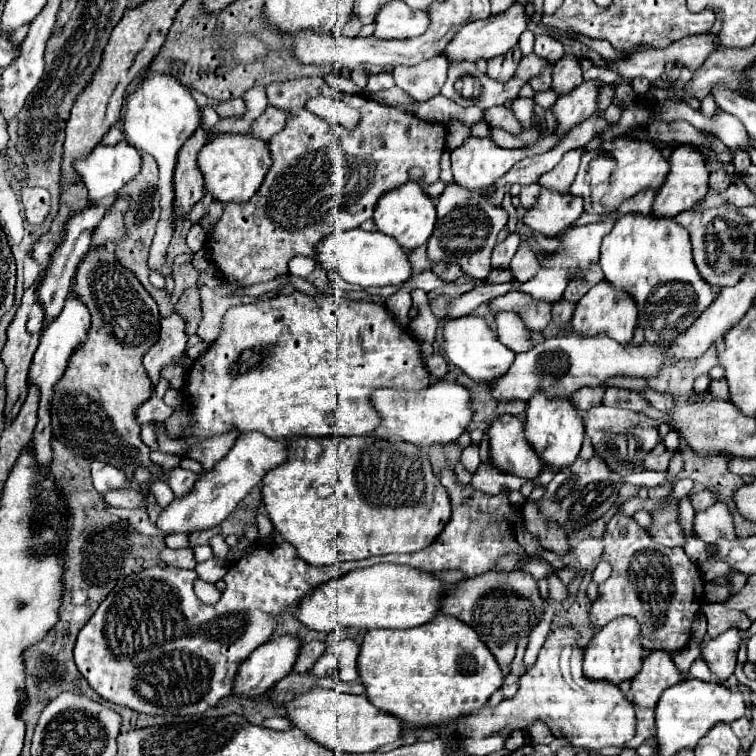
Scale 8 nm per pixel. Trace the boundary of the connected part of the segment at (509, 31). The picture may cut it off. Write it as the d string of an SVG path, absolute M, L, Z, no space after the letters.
M515 1L507 11L499 13L499 15L491 15L489 19L479 19L475 23L467 23L445 47L445 55L449 57L449 61L477 61L479 57L483 59L491 59L497 55L505 55L511 47L517 45L519 35L527 29L529 23L529 15L525 11L525 5Z

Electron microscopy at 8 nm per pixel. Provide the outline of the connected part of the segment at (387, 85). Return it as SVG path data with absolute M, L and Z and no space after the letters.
M383 71L383 73L377 73L377 75L369 75L369 81L367 81L367 87L365 91L381 91L381 89L391 89L395 83L393 83L393 77L389 71Z

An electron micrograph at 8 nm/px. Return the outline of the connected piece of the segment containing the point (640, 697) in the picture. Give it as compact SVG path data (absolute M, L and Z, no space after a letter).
M651 651L643 659L641 671L631 681L631 691L627 699L637 711L637 733L627 747L639 747L645 739L653 737L655 731L655 707L661 693L681 681L681 669L675 665L669 651Z

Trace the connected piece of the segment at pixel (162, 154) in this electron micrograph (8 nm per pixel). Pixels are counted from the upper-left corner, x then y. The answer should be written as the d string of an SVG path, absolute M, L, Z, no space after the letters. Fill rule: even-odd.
M145 73L143 81L127 93L123 103L123 135L125 141L133 147L147 151L155 157L159 165L159 197L161 197L161 217L157 221L157 231L151 245L149 267L161 271L163 275L171 275L171 267L165 259L167 245L173 233L173 169L177 163L177 151L193 135L193 131L201 125L199 121L199 105L191 97L189 89L185 89L173 75L169 73Z

